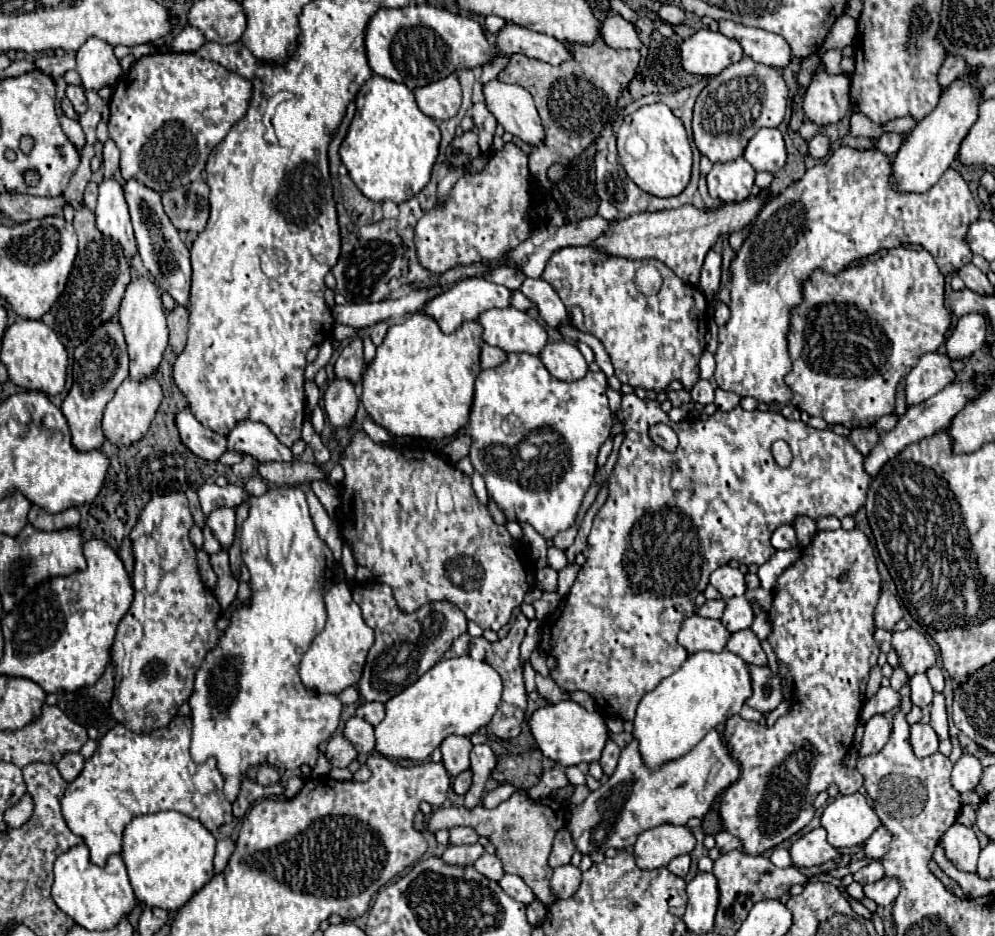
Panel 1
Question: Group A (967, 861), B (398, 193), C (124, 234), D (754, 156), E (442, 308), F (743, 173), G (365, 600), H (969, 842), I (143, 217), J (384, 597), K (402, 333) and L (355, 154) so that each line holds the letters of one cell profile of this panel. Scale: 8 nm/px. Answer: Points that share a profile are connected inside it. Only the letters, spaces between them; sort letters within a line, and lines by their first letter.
A H
B L
C
D
E
F
G J
I
K

